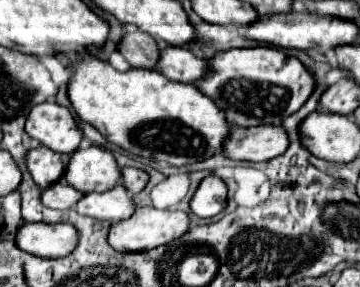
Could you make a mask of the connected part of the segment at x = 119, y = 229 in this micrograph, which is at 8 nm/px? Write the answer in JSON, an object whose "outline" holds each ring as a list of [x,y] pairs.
{"outline":[[[145,206],[137,208],[133,218],[113,224],[107,240],[117,252],[141,252],[181,238],[187,228],[189,216],[185,212],[169,212]]]}

